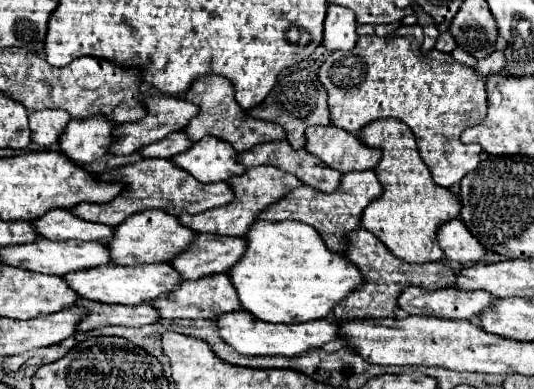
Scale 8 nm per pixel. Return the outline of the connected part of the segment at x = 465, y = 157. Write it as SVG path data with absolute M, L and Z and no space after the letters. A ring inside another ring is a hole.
M419 25L399 27L387 39L377 35L359 37L353 51L333 51L329 55L329 59L319 69L319 81L325 85L329 95L327 103L329 103L331 125L355 135L369 121L387 119L387 117L403 121L413 131L417 139L419 155L423 163L427 163L433 181L439 187L453 187L479 163L481 147L463 145L459 141L459 135L467 127L473 127L475 123L485 119L485 111L487 111L485 81L477 75L477 71L455 63L453 57L447 53L439 53L435 49L429 53L421 53L421 43L423 43L423 33Z

